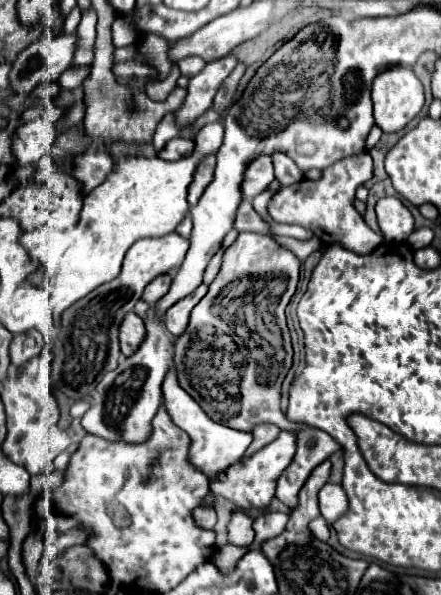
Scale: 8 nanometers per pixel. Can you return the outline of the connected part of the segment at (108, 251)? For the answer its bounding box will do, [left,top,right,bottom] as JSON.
[41,121,223,321]

